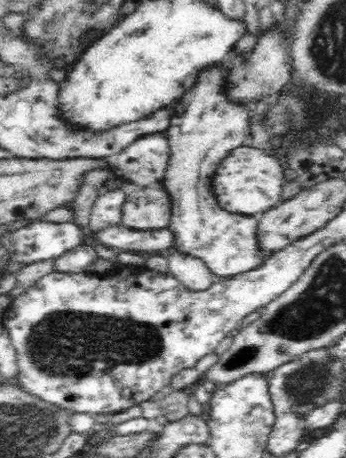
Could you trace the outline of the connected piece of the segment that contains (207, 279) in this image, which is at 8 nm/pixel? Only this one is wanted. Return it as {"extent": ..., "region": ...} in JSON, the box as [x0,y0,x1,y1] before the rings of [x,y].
{"extent":[167,251,217,292],"region":[[[172,251],[167,261],[168,272],[193,292],[203,292],[211,288],[217,280],[217,276],[199,258]]]}

